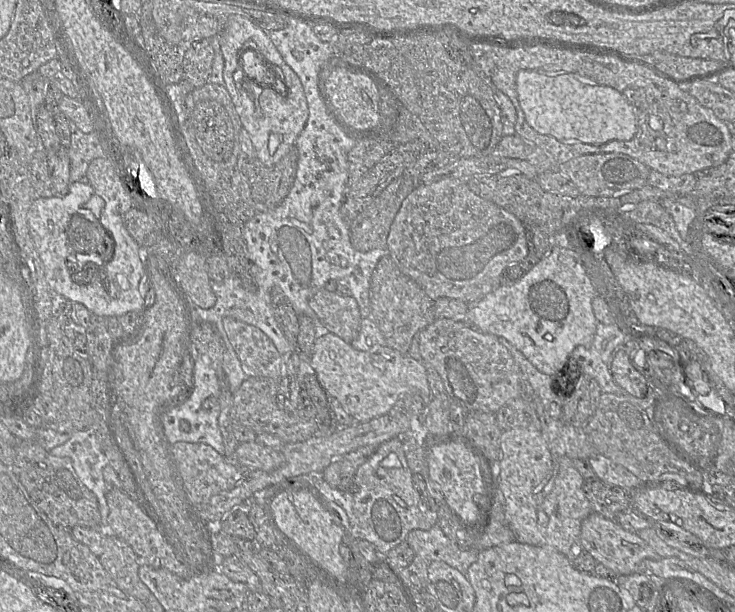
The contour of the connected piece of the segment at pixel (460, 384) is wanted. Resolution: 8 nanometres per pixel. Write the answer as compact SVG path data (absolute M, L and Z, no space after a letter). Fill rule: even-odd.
M438 318L419 332L419 351L422 362L432 366L440 375L446 393L453 402L468 411L496 413L508 401L521 395L521 370L509 351L498 341L498 337L483 333L465 321Z

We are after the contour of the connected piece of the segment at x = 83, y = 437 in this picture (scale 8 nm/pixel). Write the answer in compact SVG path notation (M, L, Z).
M93 428L75 431L65 443L49 452L56 457L71 459L78 477L97 498L102 529L105 530L109 507L106 500L108 485L103 477L103 469L109 464L109 460L103 453Z

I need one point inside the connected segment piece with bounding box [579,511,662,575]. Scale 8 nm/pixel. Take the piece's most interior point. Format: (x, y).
(620, 550)

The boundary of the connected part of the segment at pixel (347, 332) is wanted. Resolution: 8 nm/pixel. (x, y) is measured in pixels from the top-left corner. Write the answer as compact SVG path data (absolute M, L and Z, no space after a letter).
M322 288L309 299L309 306L321 324L345 342L350 344L358 336L362 317L353 296Z

